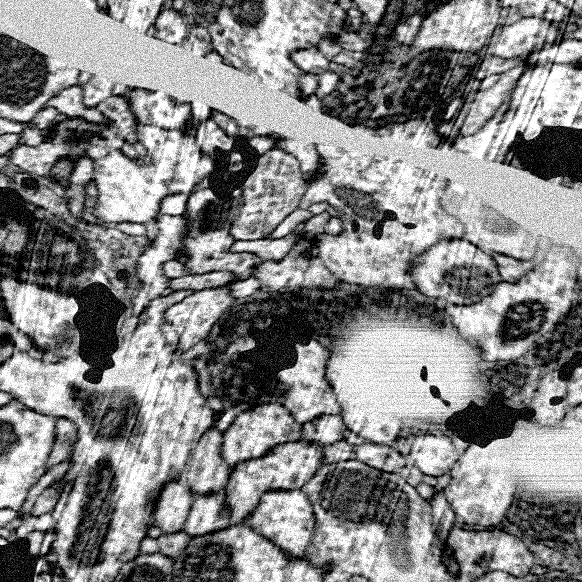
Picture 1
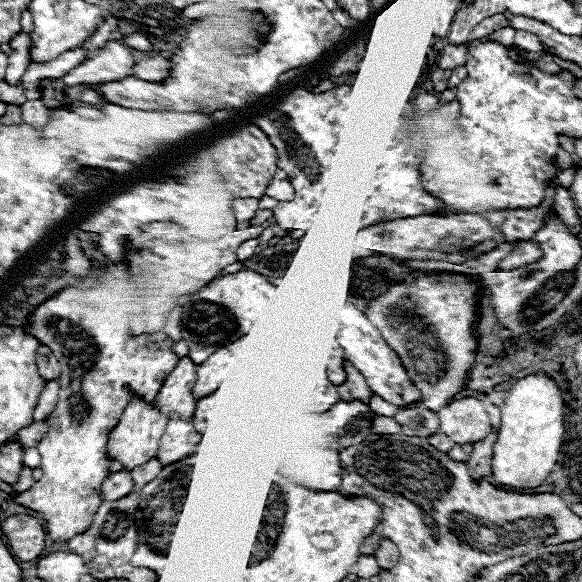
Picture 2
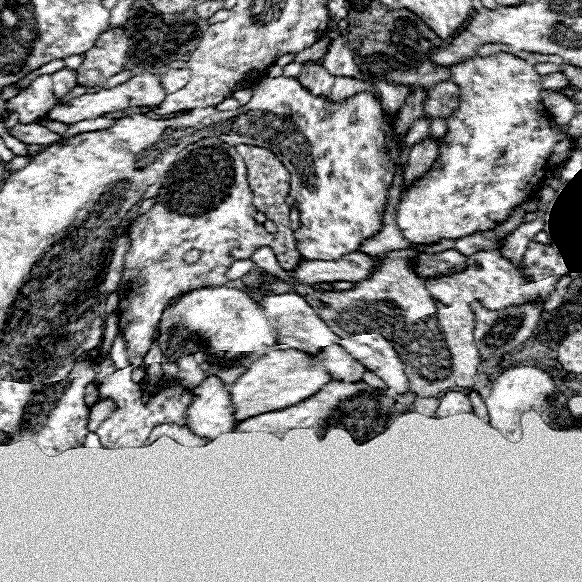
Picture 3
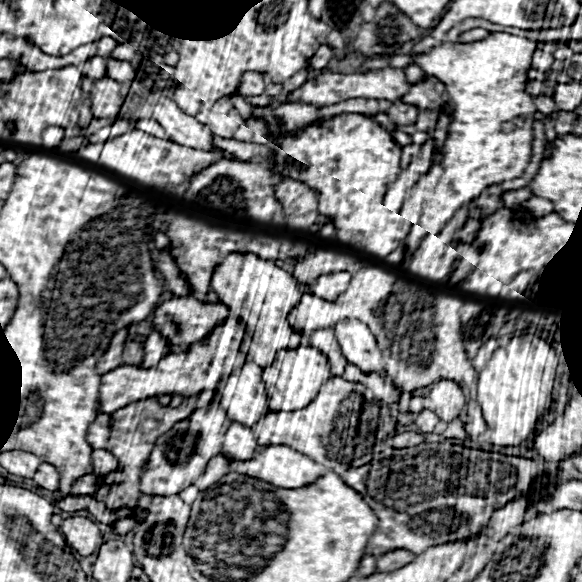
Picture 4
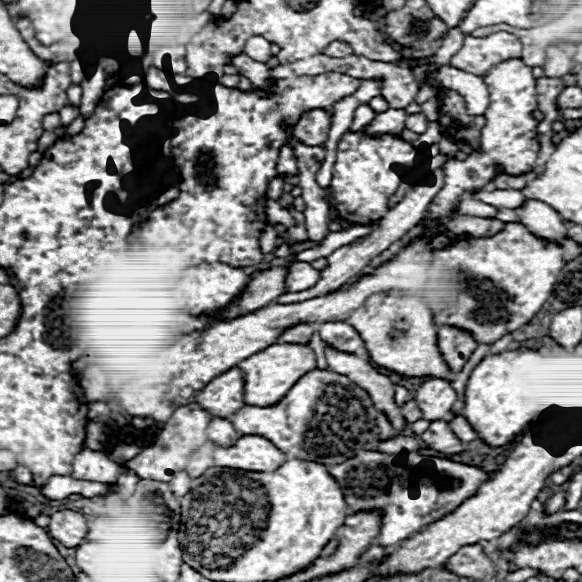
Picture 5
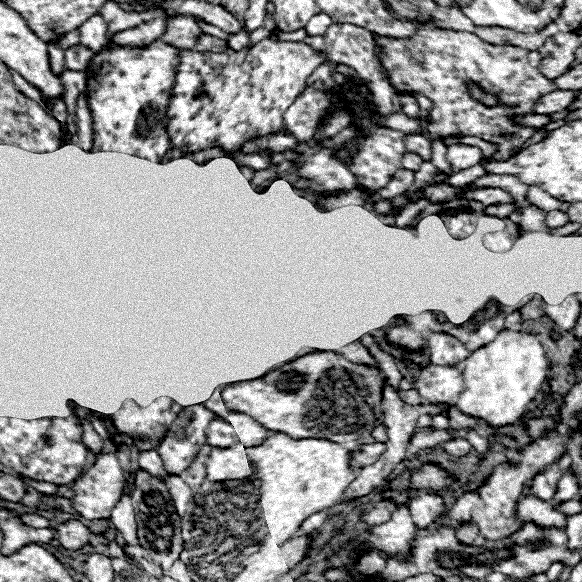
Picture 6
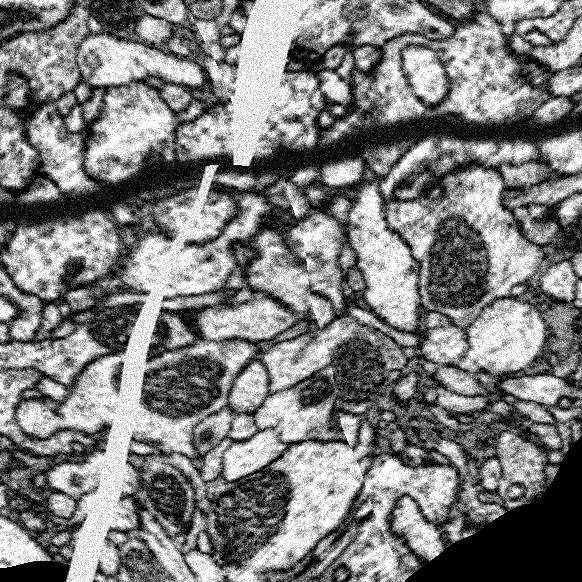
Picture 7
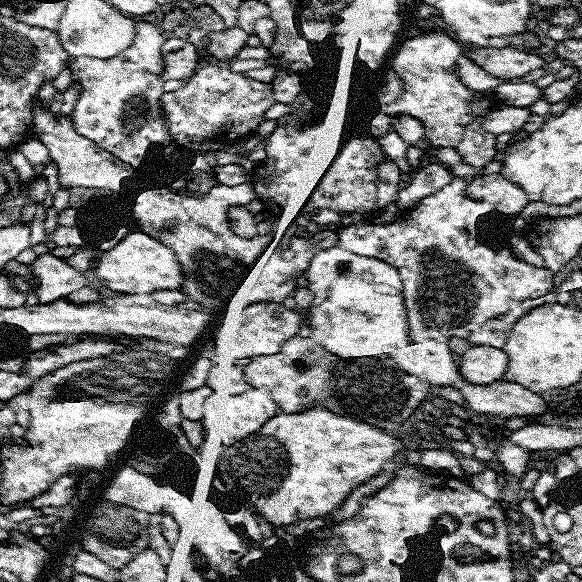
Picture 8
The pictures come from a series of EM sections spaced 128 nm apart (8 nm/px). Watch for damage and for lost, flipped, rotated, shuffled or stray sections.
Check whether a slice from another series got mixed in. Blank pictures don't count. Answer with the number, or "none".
none

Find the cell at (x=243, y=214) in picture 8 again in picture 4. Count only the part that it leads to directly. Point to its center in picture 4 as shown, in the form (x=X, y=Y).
(x=329, y=287)

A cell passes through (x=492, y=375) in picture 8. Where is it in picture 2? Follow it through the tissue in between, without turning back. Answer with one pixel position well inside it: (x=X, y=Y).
(x=466, y=420)

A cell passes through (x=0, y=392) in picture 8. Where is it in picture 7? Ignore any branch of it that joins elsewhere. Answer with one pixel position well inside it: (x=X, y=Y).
(x=53, y=389)

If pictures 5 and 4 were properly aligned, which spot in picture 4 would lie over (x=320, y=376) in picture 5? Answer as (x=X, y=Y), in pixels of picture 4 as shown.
(x=341, y=373)

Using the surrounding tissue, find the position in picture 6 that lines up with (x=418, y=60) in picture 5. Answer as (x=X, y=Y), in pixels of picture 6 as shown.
(x=407, y=40)

